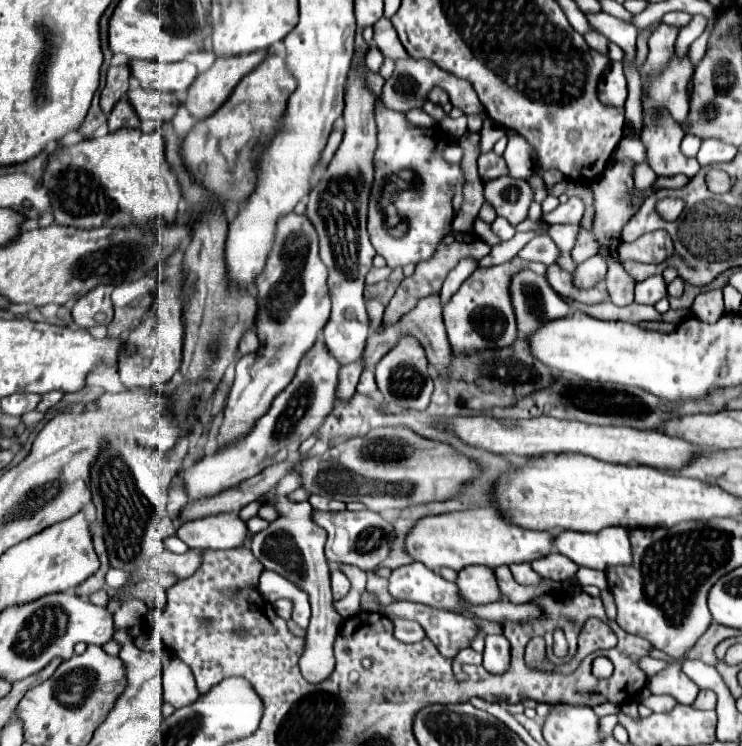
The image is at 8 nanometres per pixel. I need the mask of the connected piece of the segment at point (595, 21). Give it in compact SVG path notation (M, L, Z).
M588 14L588 22L600 32L604 34L610 42L618 44L624 52L626 52L626 60L630 64L634 64L634 52L636 52L636 36L638 30L634 24L630 22L622 22L610 14Z

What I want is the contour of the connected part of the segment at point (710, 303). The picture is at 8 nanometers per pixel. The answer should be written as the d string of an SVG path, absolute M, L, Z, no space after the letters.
M706 290L696 296L692 304L692 312L702 322L718 322L724 314L724 302L722 302L722 290Z

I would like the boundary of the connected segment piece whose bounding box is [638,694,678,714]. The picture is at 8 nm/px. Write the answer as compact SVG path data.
M651 694L650 698L645 698L638 703L648 706L652 712L662 712L662 714L664 714L666 710L672 710L672 706L676 706L676 704L678 704L678 702L669 695L660 696L654 694Z

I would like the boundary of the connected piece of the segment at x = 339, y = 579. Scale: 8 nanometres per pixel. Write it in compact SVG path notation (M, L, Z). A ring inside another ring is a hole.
M332 568L332 594L334 594L334 600L344 598L348 592L350 592L350 582L348 582L348 578L344 576L342 570Z

